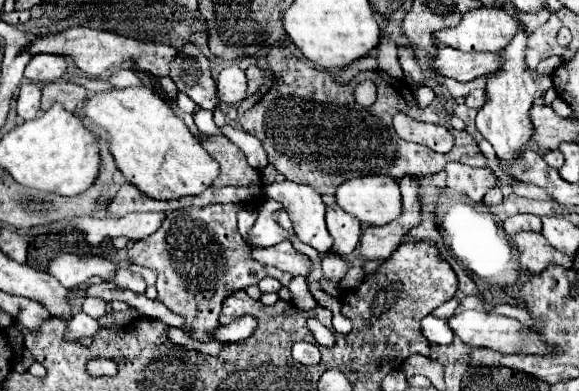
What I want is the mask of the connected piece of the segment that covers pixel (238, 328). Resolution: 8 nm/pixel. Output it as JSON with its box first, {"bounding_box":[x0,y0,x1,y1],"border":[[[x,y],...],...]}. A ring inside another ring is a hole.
{"bounding_box":[214,315,256,341],"border":[[[244,315],[236,321],[232,321],[230,325],[222,325],[218,327],[218,333],[214,335],[214,339],[218,341],[244,341],[248,339],[256,329],[256,319],[250,315]]]}

